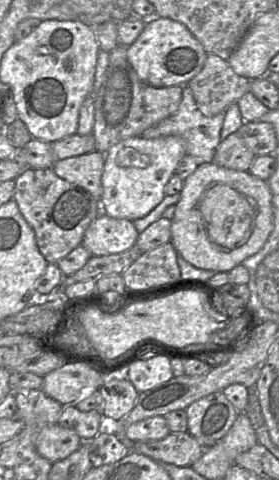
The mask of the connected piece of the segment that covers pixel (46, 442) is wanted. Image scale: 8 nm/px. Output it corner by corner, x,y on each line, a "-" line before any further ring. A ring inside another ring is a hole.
58,424
44,427
35,441
38,454
55,463
75,452
83,440
73,431

